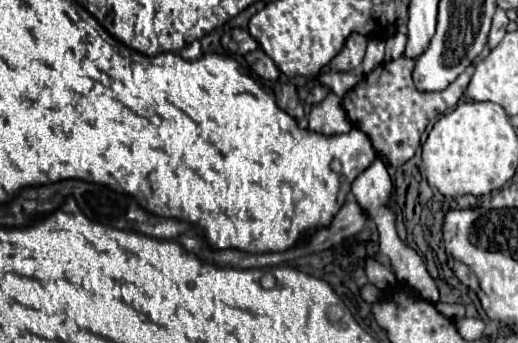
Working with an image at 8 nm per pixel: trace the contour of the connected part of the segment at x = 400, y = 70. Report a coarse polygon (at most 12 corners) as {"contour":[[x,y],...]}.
{"contour":[[415,60],[383,62],[343,96],[351,124],[389,168],[413,158],[427,124],[457,106],[469,66],[419,92]]}

